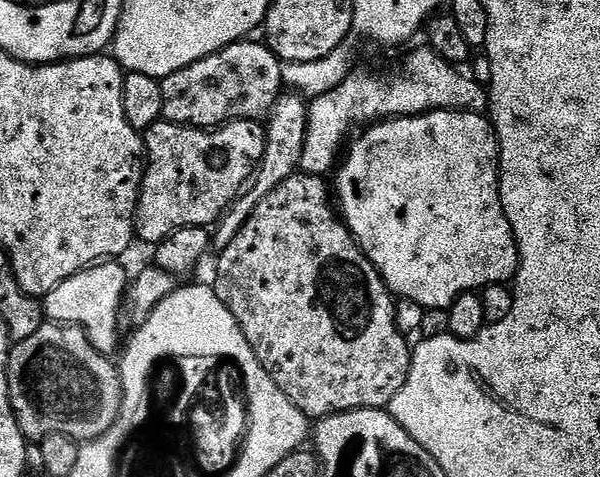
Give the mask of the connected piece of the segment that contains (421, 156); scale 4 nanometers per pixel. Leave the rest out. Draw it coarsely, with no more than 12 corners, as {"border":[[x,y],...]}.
{"border":[[484,114],[366,126],[338,212],[396,298],[510,282]]}

